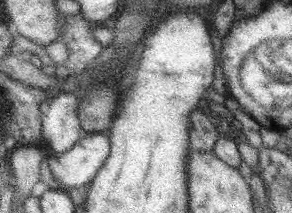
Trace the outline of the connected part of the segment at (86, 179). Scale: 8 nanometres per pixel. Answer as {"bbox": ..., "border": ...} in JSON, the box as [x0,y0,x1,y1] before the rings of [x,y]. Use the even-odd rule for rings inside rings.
{"bbox":[48,132,111,193],"border":[[[83,132],[71,150],[48,158],[49,168],[62,189],[75,193],[92,182],[111,151],[107,132]]]}

